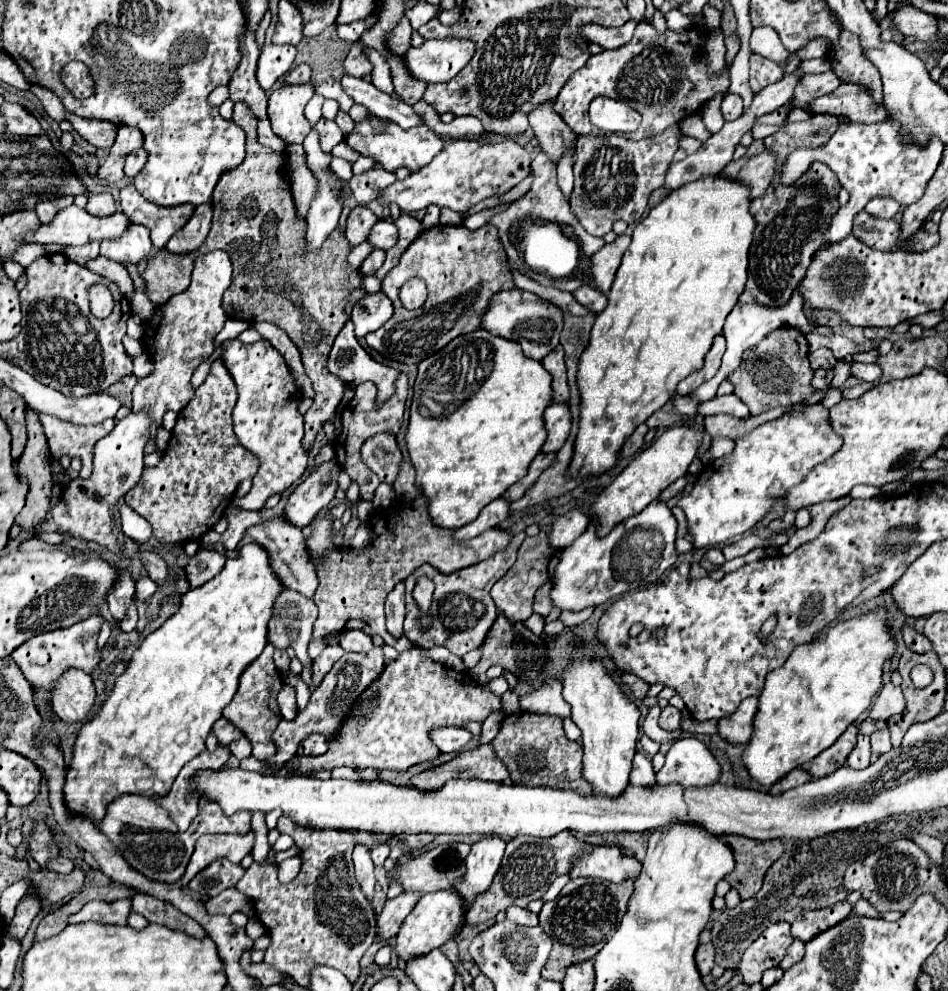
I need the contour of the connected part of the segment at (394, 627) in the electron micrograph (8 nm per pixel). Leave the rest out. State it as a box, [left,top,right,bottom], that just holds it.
[386,582,404,636]

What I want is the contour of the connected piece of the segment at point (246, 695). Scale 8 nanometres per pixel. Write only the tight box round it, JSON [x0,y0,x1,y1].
[222,646,284,760]

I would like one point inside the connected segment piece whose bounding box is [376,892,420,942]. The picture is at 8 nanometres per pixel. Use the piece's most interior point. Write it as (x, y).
(395, 910)

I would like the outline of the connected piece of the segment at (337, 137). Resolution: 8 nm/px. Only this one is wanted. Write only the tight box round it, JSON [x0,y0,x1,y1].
[316,118,344,154]

